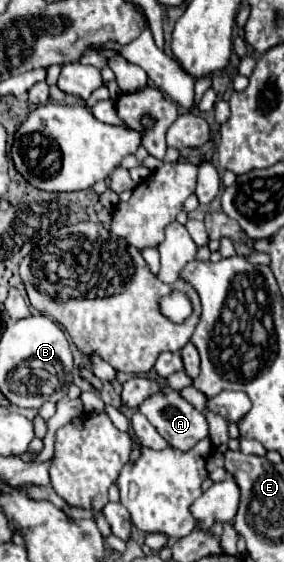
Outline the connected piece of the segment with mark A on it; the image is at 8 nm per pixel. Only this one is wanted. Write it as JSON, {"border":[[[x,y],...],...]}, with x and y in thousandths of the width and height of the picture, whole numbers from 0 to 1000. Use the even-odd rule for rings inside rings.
{"border":[[[630,696],[525,706],[489,731],[532,749],[560,774],[630,802],[665,802],[708,781],[736,778],[722,742],[658,717]]]}

